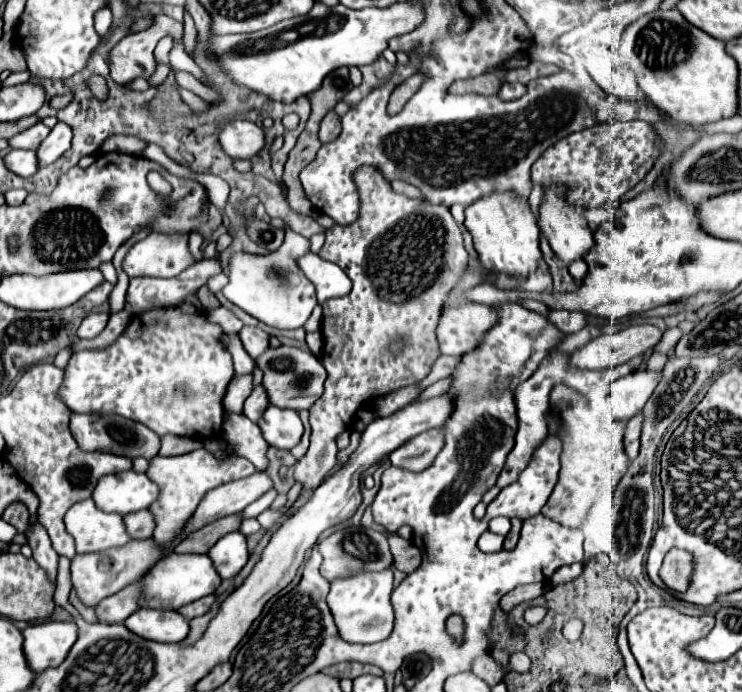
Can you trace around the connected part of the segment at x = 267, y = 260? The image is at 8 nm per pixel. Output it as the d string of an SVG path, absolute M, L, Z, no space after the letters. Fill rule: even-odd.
M286 229L283 245L269 255L249 255L235 253L229 261L229 283L223 289L223 295L247 311L251 317L259 319L265 325L277 329L297 329L309 319L313 307L317 305L313 283L299 271L295 259L310 251L310 241Z

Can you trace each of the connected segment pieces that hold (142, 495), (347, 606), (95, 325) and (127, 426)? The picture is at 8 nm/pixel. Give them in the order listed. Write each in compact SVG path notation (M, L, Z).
M137 471L101 477L97 489L93 491L93 501L101 511L121 515L147 509L157 497L159 487L145 473Z
M389 569L381 573L359 573L357 577L331 581L327 603L335 617L339 635L349 643L377 643L387 639L393 631L391 591L393 591L393 573Z
M91 313L79 325L77 337L81 337L81 339L93 339L93 337L97 337L105 329L107 321L109 321L109 313Z
M73 413L71 417L71 433L83 451L105 451L115 455L125 455L129 459L145 457L153 459L159 453L161 437L147 429L141 423L131 419L123 419L121 415L79 415Z

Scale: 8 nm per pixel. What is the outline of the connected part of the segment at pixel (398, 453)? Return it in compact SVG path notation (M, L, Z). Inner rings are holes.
M443 427L429 429L417 437L413 437L399 449L395 449L389 455L389 459L395 467L403 467L409 471L423 471L433 463L433 459L443 449L443 445L445 445Z

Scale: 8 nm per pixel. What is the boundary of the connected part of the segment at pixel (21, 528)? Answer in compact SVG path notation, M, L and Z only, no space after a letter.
M13 503L3 511L1 519L7 521L7 523L13 523L17 533L25 533L25 529L29 525L29 511L23 503Z

